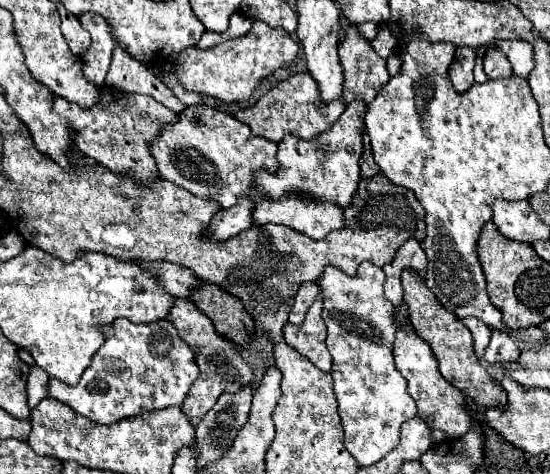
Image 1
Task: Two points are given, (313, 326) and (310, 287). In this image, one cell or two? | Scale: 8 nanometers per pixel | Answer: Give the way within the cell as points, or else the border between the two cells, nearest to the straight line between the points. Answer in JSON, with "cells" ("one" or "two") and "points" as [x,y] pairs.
{"cells":"two","points":[[288,323],[291,323],[295,326],[300,326],[304,322],[305,316],[308,314],[309,308],[316,302],[319,292]]}

